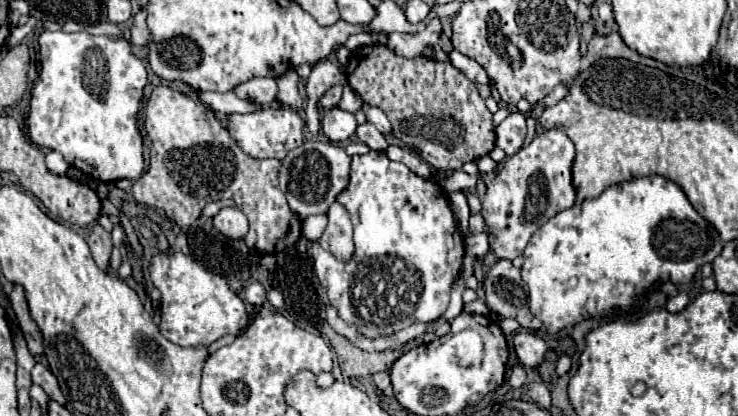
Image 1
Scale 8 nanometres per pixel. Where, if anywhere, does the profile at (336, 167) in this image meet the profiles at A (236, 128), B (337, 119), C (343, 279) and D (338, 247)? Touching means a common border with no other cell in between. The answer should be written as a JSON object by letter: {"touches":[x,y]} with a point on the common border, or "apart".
{"A":{"touches":[293,149]},"B":{"touches":[331,140]},"C":{"touches":[347,182]},"D":{"touches":[330,207]}}

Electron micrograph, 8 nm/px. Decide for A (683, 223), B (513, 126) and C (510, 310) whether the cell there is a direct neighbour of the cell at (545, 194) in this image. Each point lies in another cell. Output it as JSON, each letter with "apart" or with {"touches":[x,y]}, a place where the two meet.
{"A":{"touches":[545,223]},"B":{"touches":[515,152]},"C":{"touches":[504,259]}}

